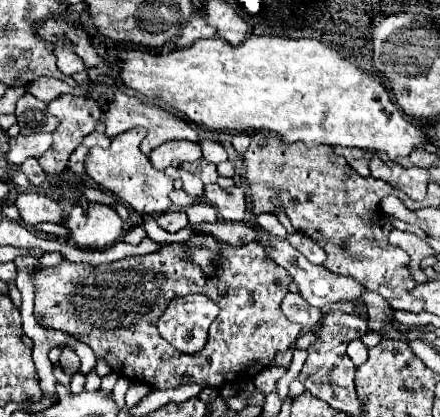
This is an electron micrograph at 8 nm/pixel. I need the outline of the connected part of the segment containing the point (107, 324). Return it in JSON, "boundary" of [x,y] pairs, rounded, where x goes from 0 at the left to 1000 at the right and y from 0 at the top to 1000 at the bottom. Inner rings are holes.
{"boundary":[[[511,578],[498,583],[498,607],[484,621],[484,635],[516,635],[516,650],[470,664],[461,645],[434,621],[434,597],[420,583],[375,583],[361,602],[339,612],[302,612],[239,635],[202,635],[202,631],[161,631],[143,626],[130,640],[89,645],[75,655],[80,679],[80,765],[102,784],[120,784],[166,803],[170,813],[198,823],[220,856],[234,856],[257,890],[302,914],[348,918],[357,933],[407,928],[411,918],[452,918],[457,928],[502,928],[511,918],[552,918],[566,904],[580,904],[589,890],[611,885],[620,875],[630,842],[652,842],[666,832],[675,808],[684,803],[684,779],[661,775],[643,746],[639,722],[652,703],[661,664],[652,650],[630,635],[620,621],[593,602],[593,588],[570,578],[557,588],[525,588]],[[416,703],[461,703],[498,731],[498,755],[475,784],[470,827],[457,847],[443,851],[407,851],[398,832],[389,832],[357,799],[357,765],[370,755],[375,736],[393,712]]]}

